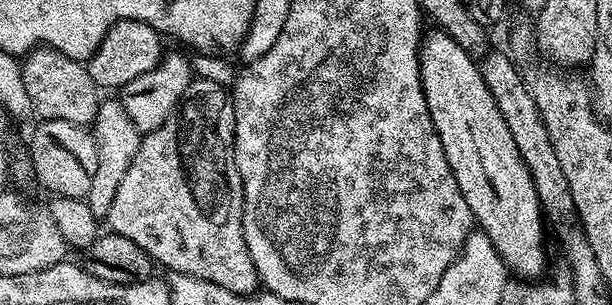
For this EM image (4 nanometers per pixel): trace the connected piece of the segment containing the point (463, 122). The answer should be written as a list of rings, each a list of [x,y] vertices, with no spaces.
[[[437,34],[438,36],[430,35],[423,41],[420,49],[420,63],[422,66],[422,89],[424,90],[424,98],[426,99],[426,105],[428,106],[428,114],[432,118],[434,123],[434,129],[436,134],[440,138],[442,143],[442,149],[444,154],[448,158],[448,166],[450,167],[450,172],[456,178],[456,186],[460,186],[460,194],[464,194],[464,202],[468,202],[468,210],[474,216],[477,227],[482,231],[484,235],[487,236],[491,242],[496,246],[496,250],[500,254],[500,258],[506,264],[507,269],[511,273],[514,272],[515,277],[518,278],[538,278],[543,275],[542,272],[542,224],[544,228],[544,217],[542,215],[542,207],[540,207],[536,202],[536,197],[534,195],[534,183],[532,182],[532,174],[526,171],[526,163],[524,158],[518,156],[518,151],[516,150],[516,142],[510,140],[510,135],[508,134],[508,126],[502,124],[502,119],[500,118],[500,110],[494,108],[494,99],[492,94],[487,92],[486,83],[484,78],[480,75],[480,68],[477,63],[474,64],[472,61],[471,53],[464,52],[460,45],[454,42],[450,36],[445,34]]]

